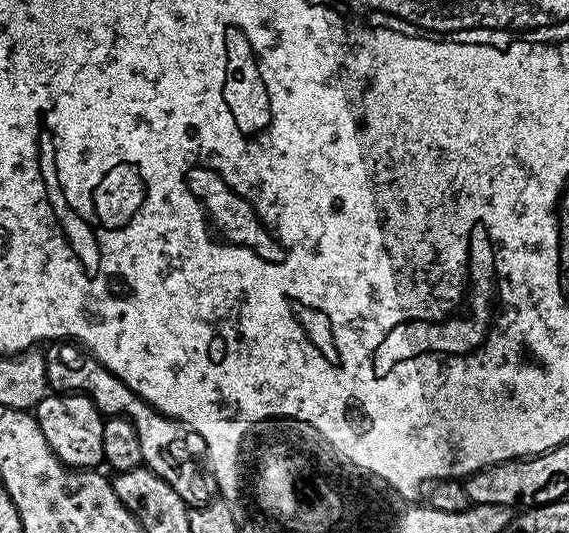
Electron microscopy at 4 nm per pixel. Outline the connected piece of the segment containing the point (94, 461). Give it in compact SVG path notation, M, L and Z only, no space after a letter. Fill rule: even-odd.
M51 392L40 400L33 411L41 432L45 432L45 440L49 440L49 448L66 466L74 470L94 470L103 462L101 452L101 432L104 415L84 394L70 392Z

